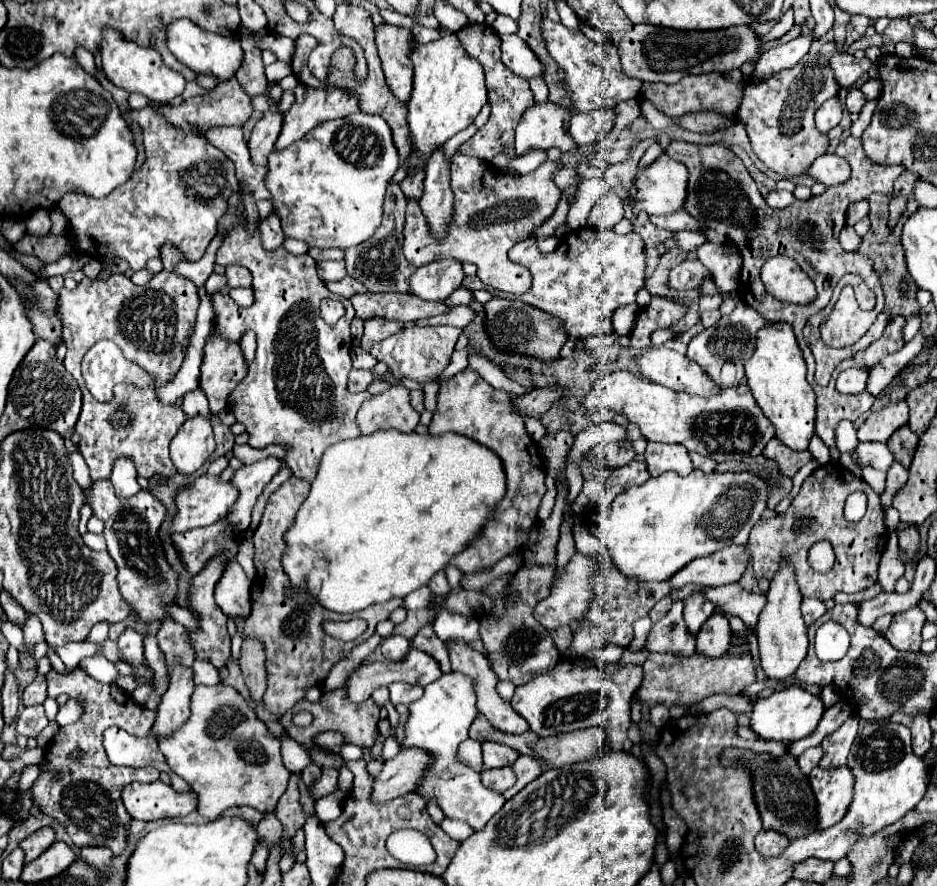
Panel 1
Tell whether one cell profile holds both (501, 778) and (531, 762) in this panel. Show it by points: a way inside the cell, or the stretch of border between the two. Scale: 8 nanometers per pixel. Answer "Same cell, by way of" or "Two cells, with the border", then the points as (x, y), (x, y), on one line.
Two cells, with the border (502, 794), (503, 791), (506, 791), (507, 789), (509, 789), (509, 787), (512, 787), (516, 781), (515, 774), (513, 773), (511, 766)

